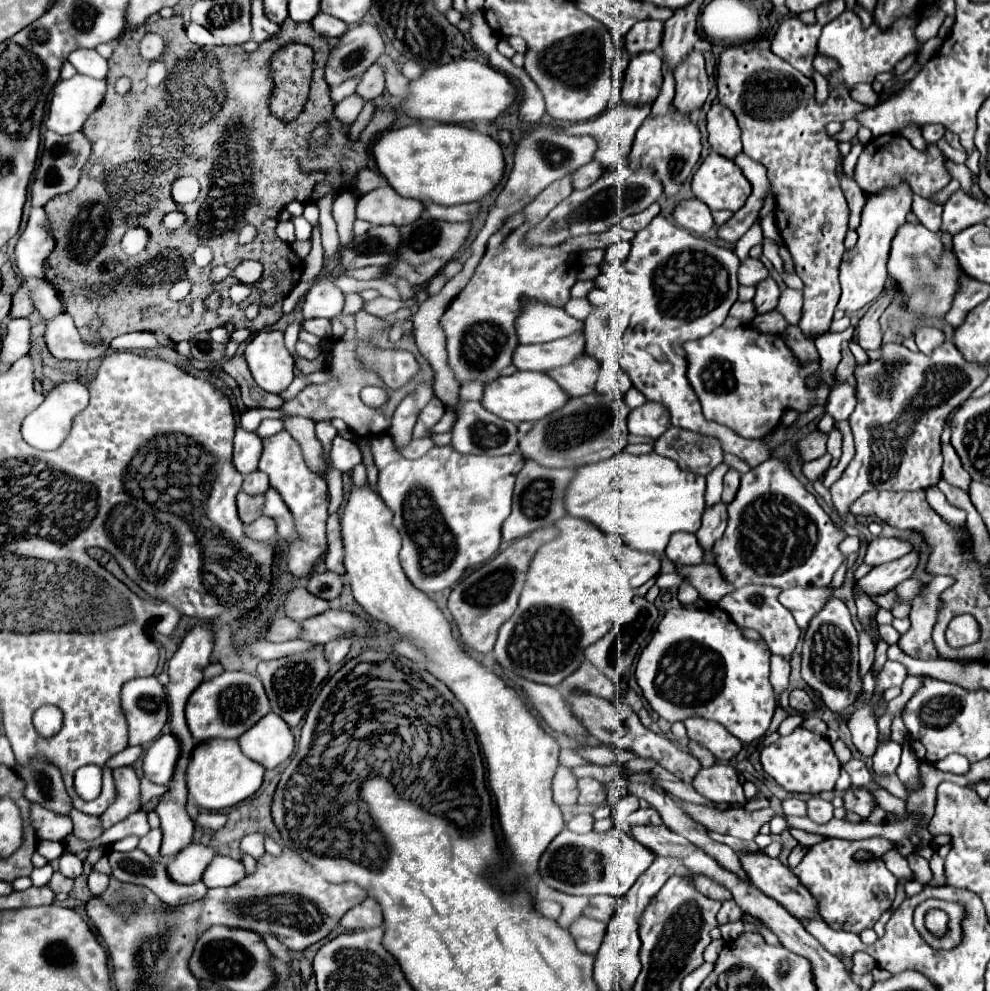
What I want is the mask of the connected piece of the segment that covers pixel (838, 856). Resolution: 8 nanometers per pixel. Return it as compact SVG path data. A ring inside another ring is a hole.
M826 837L822 843L808 847L804 859L794 871L800 883L818 901L818 915L832 929L846 929L860 935L864 929L872 929L880 915L892 905L896 897L898 879L886 869L882 855L894 847L892 841L884 837L872 837L864 841L844 841L836 837ZM856 851L868 851L872 859L856 861Z

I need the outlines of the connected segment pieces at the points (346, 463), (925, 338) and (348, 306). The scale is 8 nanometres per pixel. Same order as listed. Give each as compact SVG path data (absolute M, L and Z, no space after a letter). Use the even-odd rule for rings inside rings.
M334 437L332 449L330 449L330 461L338 471L352 471L360 461L360 449L354 441L348 441L344 437Z
M924 327L914 337L916 337L918 349L926 355L930 355L938 345L944 343L944 333L940 329L934 329L934 327Z
M357 293L346 295L343 313L354 315L362 309L362 306L363 299Z

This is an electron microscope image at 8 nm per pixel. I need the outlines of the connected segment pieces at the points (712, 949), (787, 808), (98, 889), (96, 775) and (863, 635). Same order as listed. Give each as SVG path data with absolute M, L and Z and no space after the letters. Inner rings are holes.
M712 939L712 943L710 943L710 945L706 947L706 951L704 951L704 961L714 963L716 957L718 957L718 953L720 953L720 949L722 949L722 945L724 945L722 939Z
M788 797L788 799L782 799L780 805L782 805L782 811L786 815L802 815L804 817L804 801L802 799Z
M92 869L92 873L88 875L88 889L90 889L90 893L92 895L102 895L106 891L106 887L108 887L108 877Z
M98 765L80 767L74 777L74 787L82 799L86 799L86 801L96 799L102 789L102 767L98 767Z
M860 631L860 675L866 675L874 663L874 641L868 631Z

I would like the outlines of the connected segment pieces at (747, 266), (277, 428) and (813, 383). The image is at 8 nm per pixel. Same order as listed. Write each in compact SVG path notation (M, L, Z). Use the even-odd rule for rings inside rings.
M758 259L742 261L742 265L738 269L738 283L740 285L756 287L764 279L768 279L768 269L762 265L762 261L758 261Z
M266 419L266 421L262 421L260 427L256 429L256 435L264 439L264 437L270 437L270 435L280 433L282 429L284 429L284 423L282 423L282 421L278 421L278 419Z
M851 326L843 332L828 333L815 340L815 346L820 355L821 369L808 377L806 384L809 389L815 389L820 384L832 387L836 368L842 358L842 342L849 341L853 333L854 327Z

